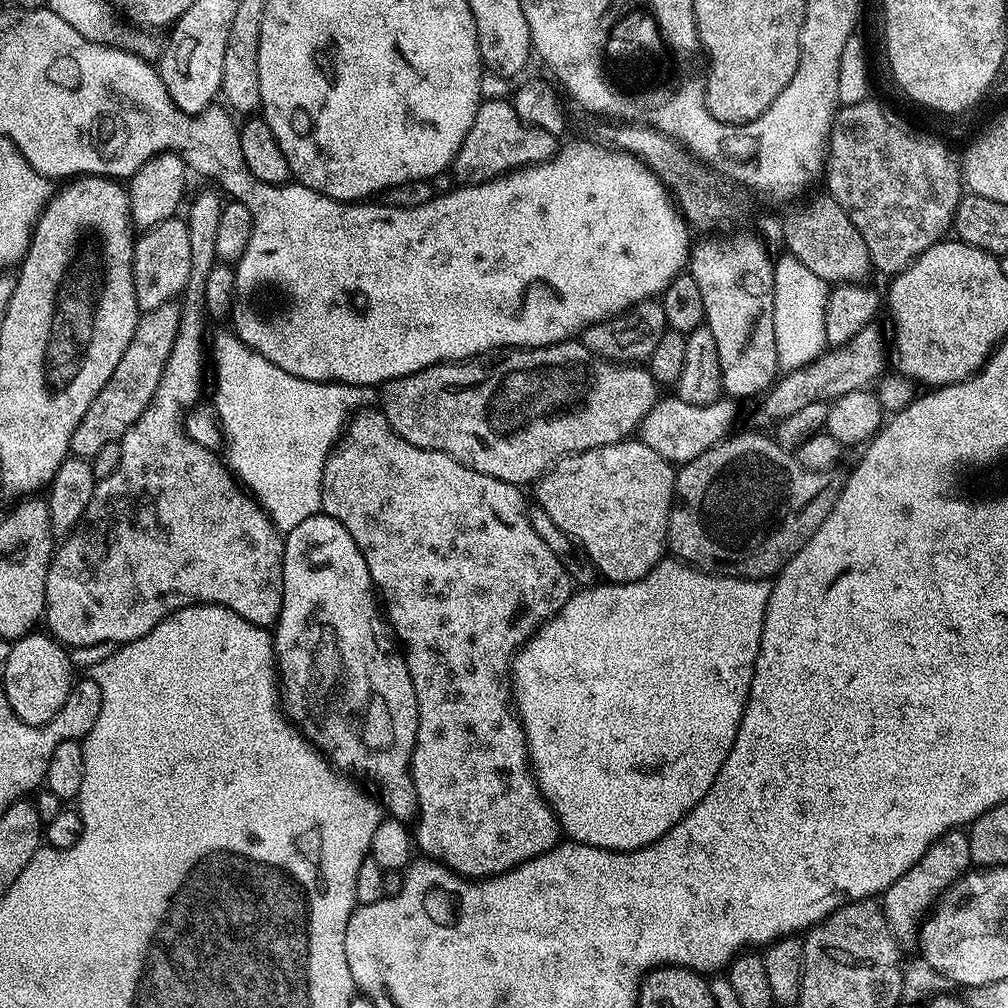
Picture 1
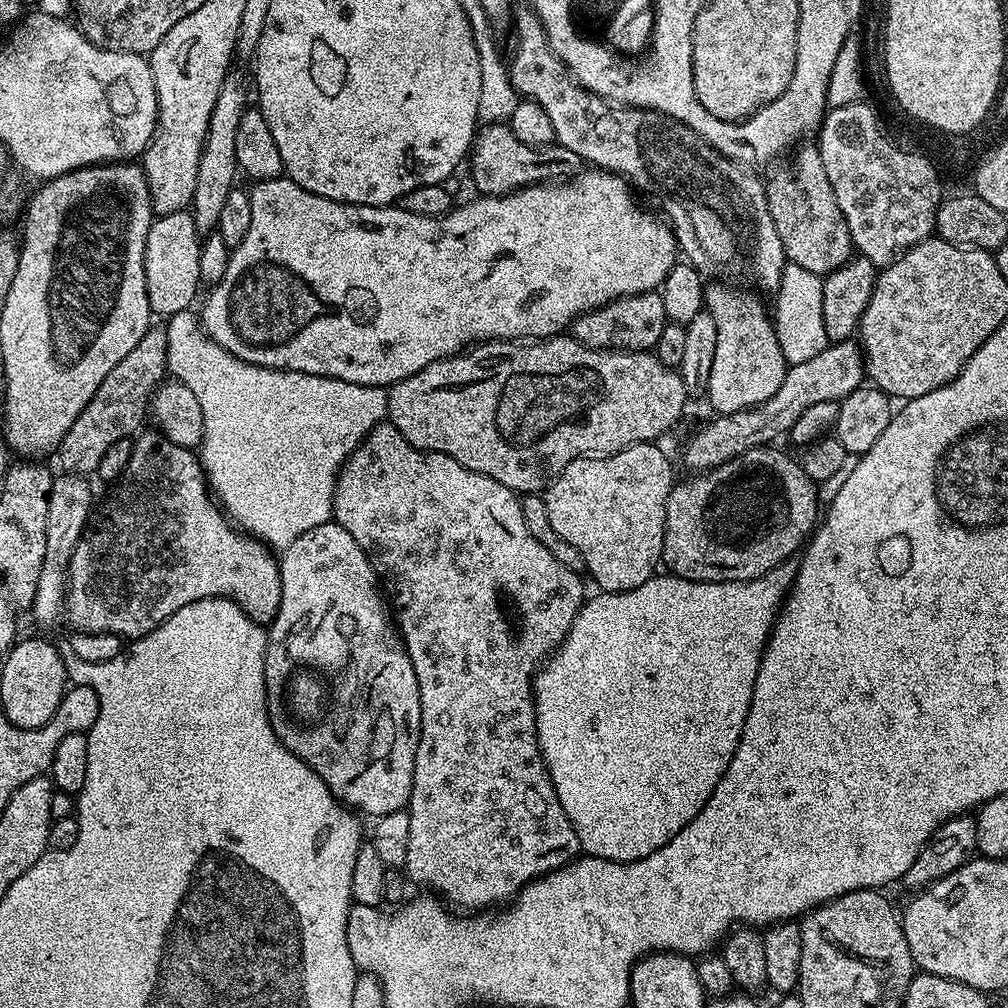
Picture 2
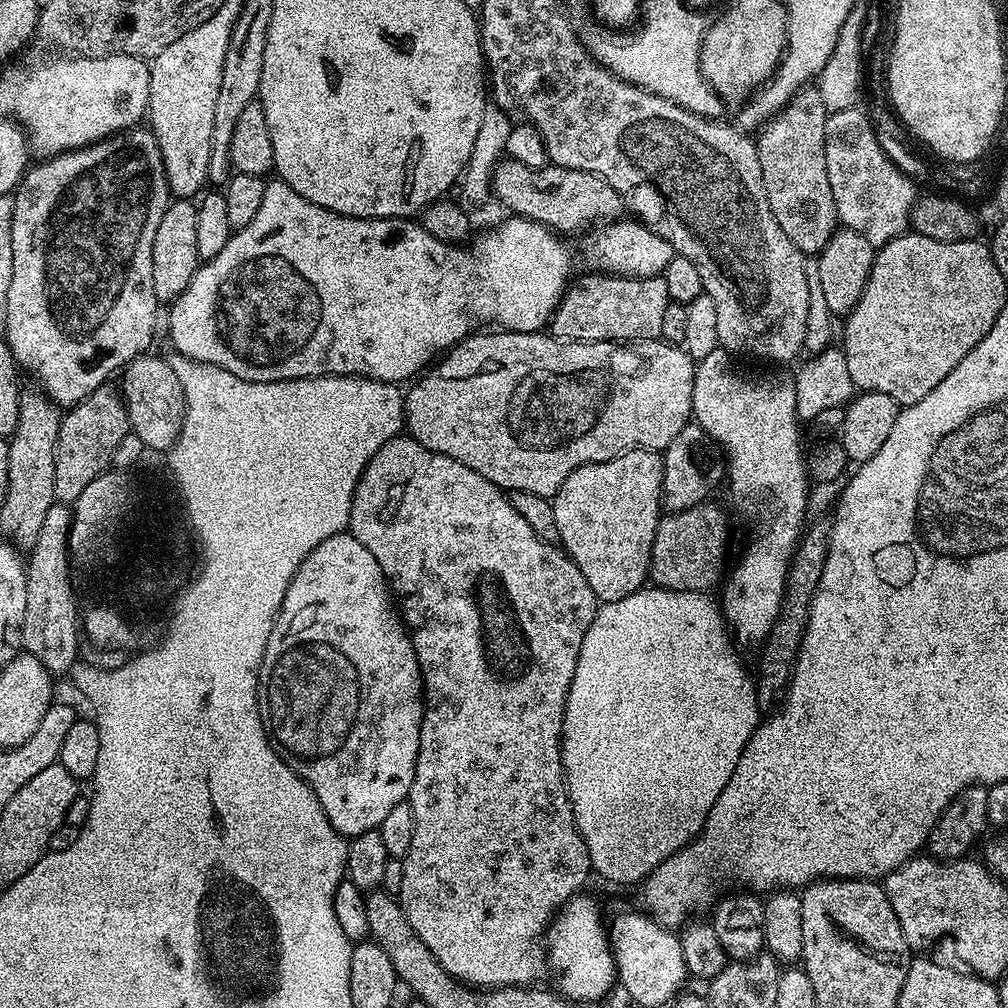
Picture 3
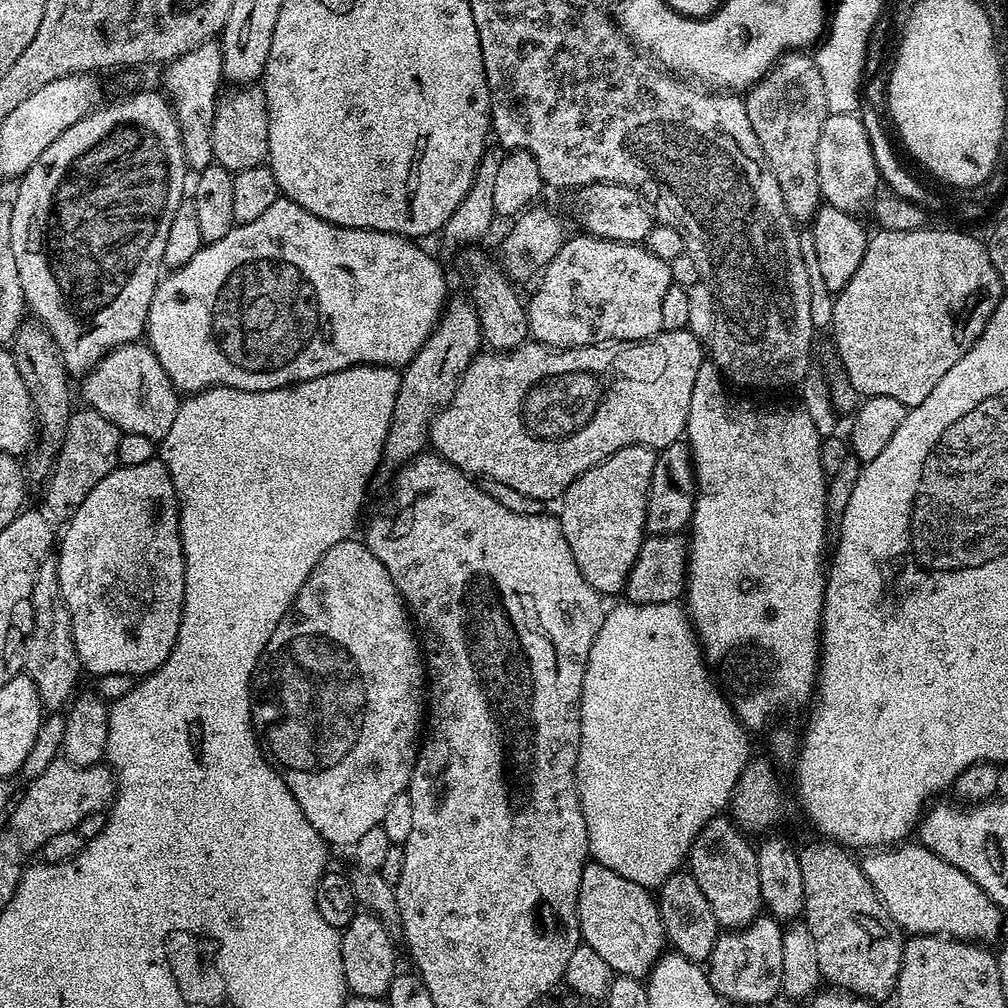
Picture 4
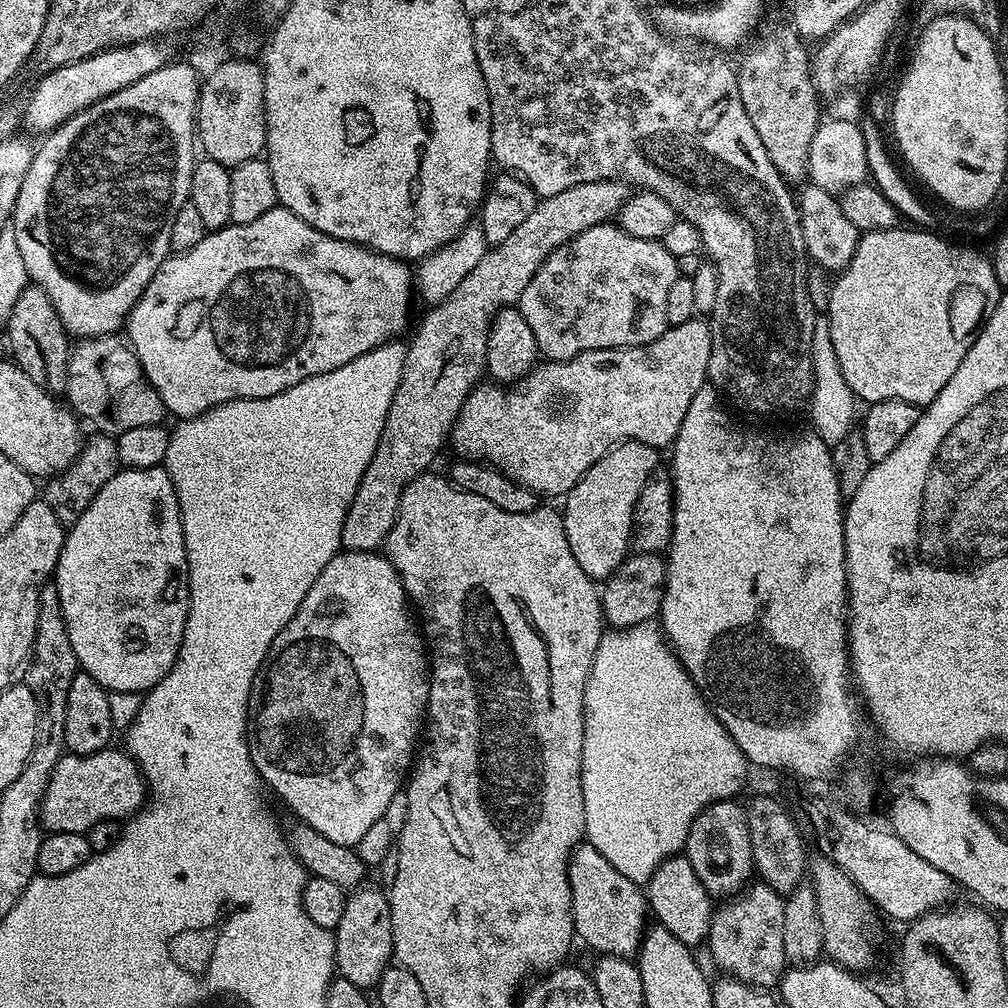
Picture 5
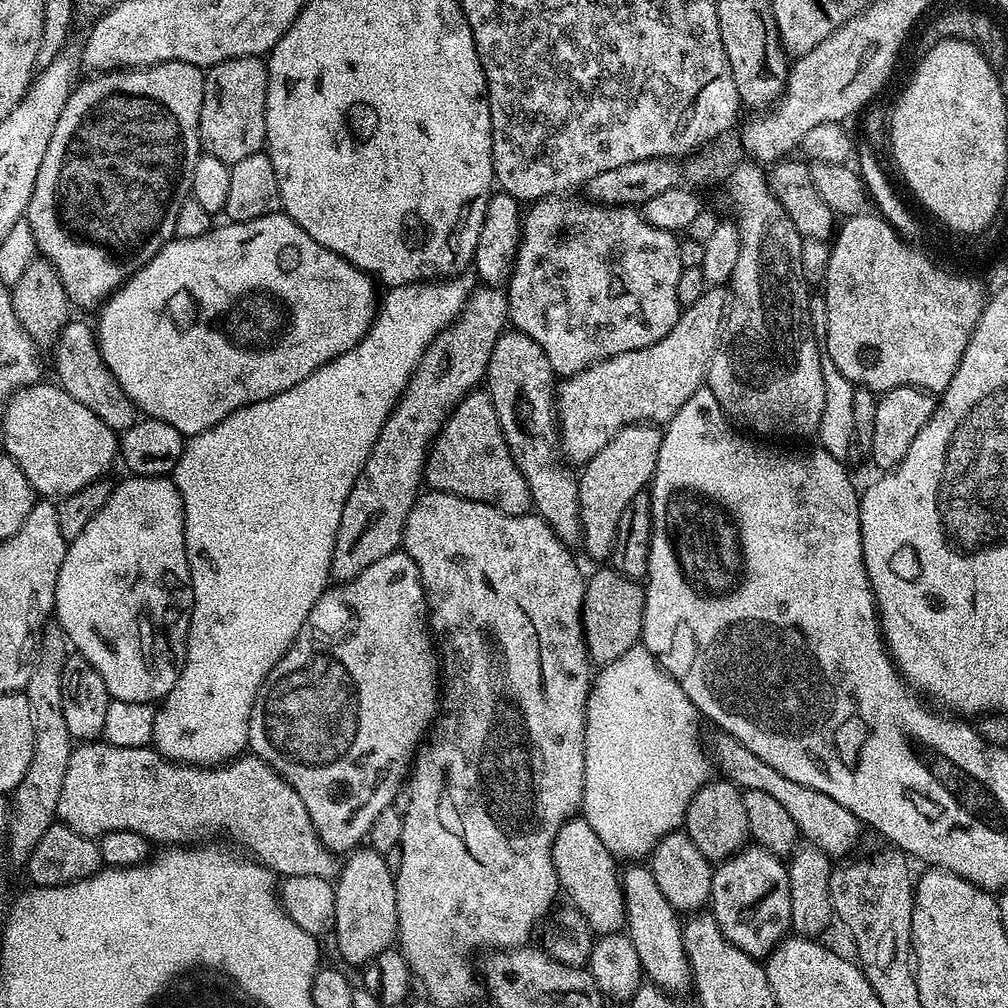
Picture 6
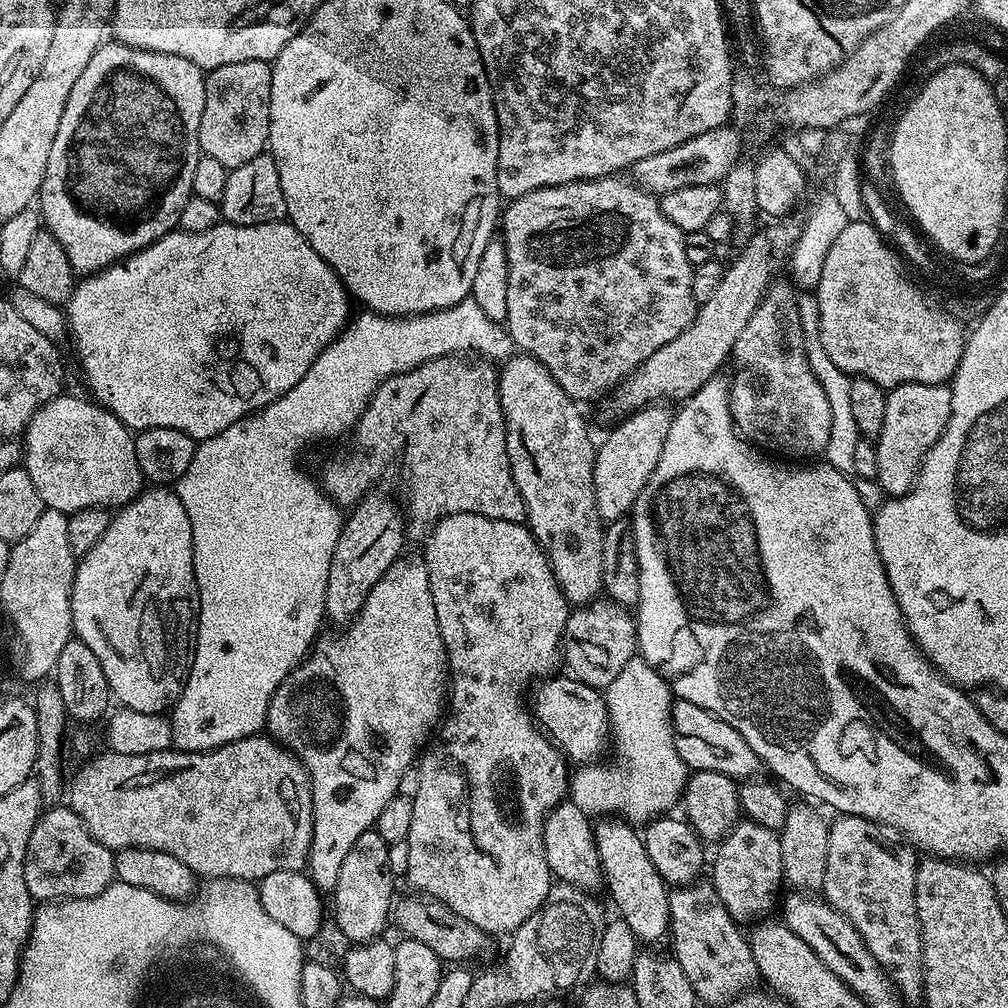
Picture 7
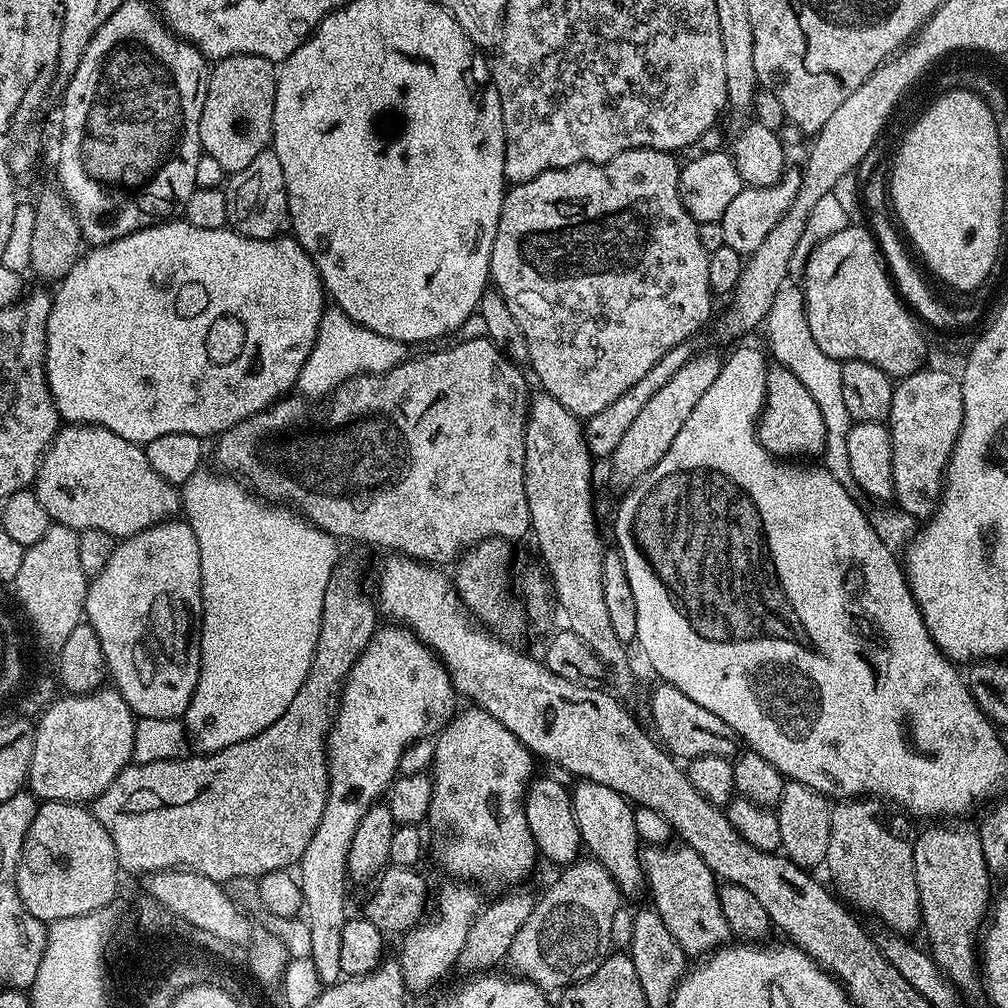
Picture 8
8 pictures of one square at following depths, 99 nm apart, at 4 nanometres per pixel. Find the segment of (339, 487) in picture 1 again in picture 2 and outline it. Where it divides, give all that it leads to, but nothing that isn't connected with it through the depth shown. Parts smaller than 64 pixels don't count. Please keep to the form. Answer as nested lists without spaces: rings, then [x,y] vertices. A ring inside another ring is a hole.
[[[381,422],[369,430],[365,439],[341,466],[336,475],[336,488],[333,490],[331,519],[341,524],[346,534],[350,534],[350,538],[354,538],[358,546],[362,546],[372,567],[376,569],[377,577],[390,593],[390,608],[394,613],[400,638],[404,641],[404,648],[414,666],[414,678],[418,678],[420,741],[414,758],[412,793],[406,809],[410,818],[410,843],[404,863],[406,876],[413,885],[425,884],[428,887],[425,889],[439,894],[449,905],[461,904],[464,908],[476,908],[472,910],[488,910],[493,906],[503,905],[500,904],[503,900],[511,901],[531,880],[558,870],[563,864],[572,863],[582,852],[578,834],[570,818],[566,818],[562,802],[558,802],[556,788],[540,753],[540,743],[536,737],[536,700],[532,696],[532,682],[542,662],[547,661],[566,638],[574,618],[584,605],[586,593],[584,584],[580,581],[581,573],[566,570],[566,566],[562,566],[562,562],[558,562],[558,558],[554,558],[554,554],[550,554],[550,550],[546,550],[546,546],[542,546],[542,542],[538,542],[534,534],[530,534],[530,530],[526,530],[526,518],[522,518],[520,502],[521,497],[511,488],[502,486],[502,482],[463,468],[446,454],[420,451],[406,442],[406,438],[402,438],[400,431],[390,422]]]

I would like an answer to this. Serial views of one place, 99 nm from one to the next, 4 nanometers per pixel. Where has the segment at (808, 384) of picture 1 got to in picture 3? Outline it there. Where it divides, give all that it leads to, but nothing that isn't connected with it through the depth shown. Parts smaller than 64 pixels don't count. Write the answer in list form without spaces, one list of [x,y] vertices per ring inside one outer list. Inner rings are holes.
[[[689,422],[686,426],[682,426],[682,430],[678,430],[674,442],[663,448],[662,459],[664,461],[662,504],[668,512],[681,512],[695,504],[705,503],[711,497],[708,495],[719,486],[720,480],[722,484],[726,476],[725,465],[718,459],[716,441],[711,440],[695,422]]]

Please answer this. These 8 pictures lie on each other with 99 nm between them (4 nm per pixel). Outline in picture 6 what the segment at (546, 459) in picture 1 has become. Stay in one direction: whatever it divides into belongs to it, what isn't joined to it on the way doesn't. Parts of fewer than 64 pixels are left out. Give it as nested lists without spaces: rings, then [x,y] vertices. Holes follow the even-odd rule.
[[[720,286],[709,287],[702,294],[702,298],[698,298],[698,302],[687,305],[681,311],[678,322],[674,322],[666,338],[642,350],[630,350],[626,354],[600,360],[578,374],[561,379],[558,384],[558,436],[562,441],[563,459],[573,460],[568,462],[583,466],[590,458],[594,458],[594,454],[598,454],[598,450],[602,450],[602,446],[606,446],[606,442],[610,442],[610,438],[614,438],[614,434],[618,434],[629,424],[667,425],[668,421],[674,418],[674,414],[678,414],[678,410],[686,406],[690,394],[705,387],[708,367],[712,355],[716,352],[716,345],[720,343],[725,319],[725,289]]]

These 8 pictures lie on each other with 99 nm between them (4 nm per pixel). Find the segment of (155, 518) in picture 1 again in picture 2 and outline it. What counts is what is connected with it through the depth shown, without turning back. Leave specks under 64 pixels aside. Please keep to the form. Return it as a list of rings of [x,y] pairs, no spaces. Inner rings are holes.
[[[230,70],[218,90],[218,102],[210,114],[208,123],[208,133],[204,139],[204,149],[200,151],[200,161],[198,162],[198,182],[194,182],[194,198],[190,205],[190,211],[194,218],[194,226],[201,234],[211,233],[218,226],[218,218],[222,214],[222,205],[226,203],[226,197],[230,190],[237,183],[238,169],[236,167],[236,151],[234,150],[234,137],[238,135],[238,122],[242,118],[245,108],[249,107],[248,92],[250,96],[250,84],[244,81],[244,76],[236,70]],[[141,431],[135,437],[132,453],[130,454],[130,466],[115,481],[112,493],[104,505],[99,505],[94,519],[80,535],[78,546],[74,546],[74,554],[70,554],[70,566],[68,567],[68,591],[64,594],[64,611],[66,620],[73,624],[76,632],[102,632],[116,635],[121,638],[135,638],[150,634],[166,618],[170,618],[182,606],[190,606],[190,602],[199,600],[213,600],[219,596],[226,600],[232,600],[255,624],[261,626],[271,625],[273,618],[278,614],[278,606],[282,598],[282,578],[280,577],[280,561],[274,555],[273,549],[263,540],[253,538],[243,531],[237,530],[230,523],[228,516],[222,511],[221,506],[214,499],[209,489],[209,483],[205,479],[205,470],[201,464],[199,455],[193,449],[183,448],[168,441],[159,431]]]

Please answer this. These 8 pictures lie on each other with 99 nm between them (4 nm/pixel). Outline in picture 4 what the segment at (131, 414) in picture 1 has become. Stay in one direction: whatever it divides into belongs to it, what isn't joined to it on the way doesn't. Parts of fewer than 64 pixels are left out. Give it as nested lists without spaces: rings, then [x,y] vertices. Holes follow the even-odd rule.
[[[93,410],[85,411],[73,411],[66,426],[64,440],[58,445],[50,475],[46,480],[49,508],[47,511],[57,521],[60,519],[60,522],[71,520],[78,506],[86,502],[86,494],[90,494],[90,490],[94,490],[94,486],[98,486],[98,482],[102,482],[106,474],[110,474],[118,467],[116,455],[122,432],[114,422],[108,421],[102,414]]]

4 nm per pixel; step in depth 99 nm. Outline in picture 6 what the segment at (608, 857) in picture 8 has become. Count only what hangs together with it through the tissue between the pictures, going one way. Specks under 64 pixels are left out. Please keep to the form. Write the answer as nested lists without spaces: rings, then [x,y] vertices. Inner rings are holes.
[[[636,862],[633,868],[623,869],[620,885],[624,891],[624,923],[626,935],[634,942],[638,950],[640,971],[651,983],[669,994],[689,991],[692,982],[692,971],[688,968],[688,959],[684,949],[684,930],[681,917],[658,890],[654,882],[651,867]]]

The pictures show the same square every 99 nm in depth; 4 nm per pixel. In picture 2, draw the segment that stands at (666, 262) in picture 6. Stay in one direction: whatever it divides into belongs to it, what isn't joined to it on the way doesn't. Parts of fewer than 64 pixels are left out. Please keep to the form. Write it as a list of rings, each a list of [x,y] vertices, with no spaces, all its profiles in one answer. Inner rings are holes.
[[[659,291],[643,292],[637,296],[623,296],[620,300],[611,300],[593,312],[584,312],[577,316],[572,321],[570,336],[587,348],[617,352],[647,352],[655,349],[658,337],[667,323],[669,319],[666,306],[662,306]]]

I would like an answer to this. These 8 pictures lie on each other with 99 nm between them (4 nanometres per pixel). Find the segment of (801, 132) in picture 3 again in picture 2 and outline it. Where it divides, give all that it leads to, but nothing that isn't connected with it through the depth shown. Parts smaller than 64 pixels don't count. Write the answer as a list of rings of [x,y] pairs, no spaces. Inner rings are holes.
[[[812,142],[801,143],[791,153],[792,164],[777,163],[770,170],[773,171],[765,179],[765,192],[767,209],[782,241],[785,257],[823,278],[853,259],[854,249],[846,218],[838,207],[838,198],[834,198],[834,186],[830,186],[830,178],[826,178],[820,149],[815,143],[808,143]]]

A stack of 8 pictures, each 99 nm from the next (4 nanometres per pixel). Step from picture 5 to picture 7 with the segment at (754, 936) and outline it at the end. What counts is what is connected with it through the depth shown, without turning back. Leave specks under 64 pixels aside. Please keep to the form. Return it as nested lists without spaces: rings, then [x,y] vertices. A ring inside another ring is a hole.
[[[741,819],[732,827],[731,832],[719,841],[720,849],[716,852],[716,861],[711,861],[710,883],[718,894],[722,906],[733,920],[759,921],[772,907],[777,907],[776,891],[785,883],[782,866],[782,846],[777,829],[755,824],[753,820]]]

